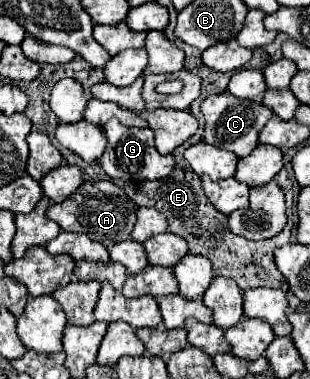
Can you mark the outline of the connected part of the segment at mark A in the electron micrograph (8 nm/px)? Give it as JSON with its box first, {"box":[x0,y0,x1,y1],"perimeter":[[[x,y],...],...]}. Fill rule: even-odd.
{"box":[47,181,135,249],"perimeter":[[[85,181],[69,199],[63,203],[55,203],[49,207],[47,217],[59,223],[63,231],[85,233],[89,239],[103,243],[111,249],[115,243],[131,239],[131,231],[135,225],[135,203],[125,195],[121,187],[111,181]]]}

